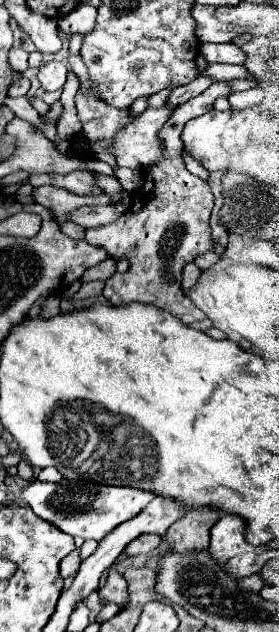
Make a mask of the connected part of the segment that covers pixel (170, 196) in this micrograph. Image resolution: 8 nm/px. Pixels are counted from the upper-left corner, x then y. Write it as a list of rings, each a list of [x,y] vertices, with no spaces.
[[[217,82],[207,88],[207,92],[191,98],[189,102],[181,104],[173,110],[167,124],[159,130],[159,140],[163,140],[163,148],[167,156],[159,160],[155,168],[145,168],[143,186],[133,194],[131,208],[115,222],[89,228],[85,240],[89,244],[105,248],[113,258],[127,256],[131,260],[131,268],[125,274],[113,274],[105,282],[103,296],[113,306],[127,306],[131,302],[153,304],[155,308],[171,312],[183,324],[193,324],[203,320],[203,312],[183,294],[181,290],[181,276],[185,264],[193,262],[197,256],[213,250],[213,238],[209,228],[209,216],[213,210],[213,192],[207,182],[193,176],[185,170],[183,164],[183,142],[181,142],[181,128],[187,120],[205,114],[213,108],[215,98],[229,96],[227,82]]]

